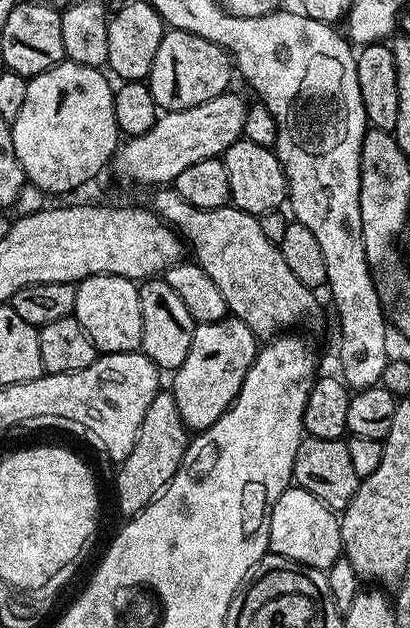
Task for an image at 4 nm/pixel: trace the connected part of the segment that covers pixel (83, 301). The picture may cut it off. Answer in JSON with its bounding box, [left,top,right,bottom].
[74,276,142,353]

